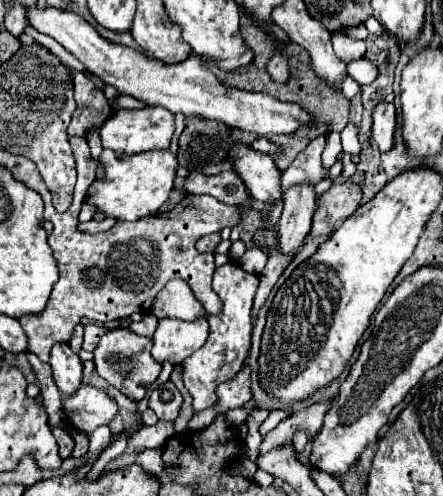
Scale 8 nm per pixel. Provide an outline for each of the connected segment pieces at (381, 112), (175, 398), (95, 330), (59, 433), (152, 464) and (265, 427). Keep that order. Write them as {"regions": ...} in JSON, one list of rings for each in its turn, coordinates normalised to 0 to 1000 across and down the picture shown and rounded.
{"regions":[[[[856,206],[842,218],[837,270],[842,270],[842,282],[851,286],[860,306],[883,302],[887,266],[892,266],[892,214],[878,210],[878,206]]],[[[372,770],[336,802],[336,823],[359,839],[359,847],[377,847],[377,851],[391,851],[404,839],[409,815],[413,815],[413,798],[391,770]]],[[[196,653],[192,657],[192,685],[187,685],[187,706],[210,706],[223,694],[223,681],[242,669],[242,661],[214,657],[214,653]]],[[[120,863],[120,879],[124,879],[129,895],[133,895],[133,919],[138,923],[160,919],[160,911],[165,911],[165,883],[138,863]]],[[[372,895],[368,899],[354,899],[354,903],[327,903],[309,915],[309,935],[318,935],[327,948],[336,944],[336,952],[345,956],[363,956],[377,948],[372,931],[368,931],[368,911],[372,911]]],[[[625,827],[625,831],[612,831],[607,839],[603,839],[603,847],[585,859],[585,871],[589,871],[589,879],[598,883],[603,879],[603,871],[612,871],[639,843],[648,843],[652,835],[648,831],[639,831],[639,827]]]]}

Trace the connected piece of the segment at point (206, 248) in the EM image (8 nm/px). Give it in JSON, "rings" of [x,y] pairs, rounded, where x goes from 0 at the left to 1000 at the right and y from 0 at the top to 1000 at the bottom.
{"rings":[[[494,472],[458,476],[458,480],[445,488],[445,504],[449,504],[449,508],[481,508],[494,488],[499,488],[499,476],[494,476]]]}

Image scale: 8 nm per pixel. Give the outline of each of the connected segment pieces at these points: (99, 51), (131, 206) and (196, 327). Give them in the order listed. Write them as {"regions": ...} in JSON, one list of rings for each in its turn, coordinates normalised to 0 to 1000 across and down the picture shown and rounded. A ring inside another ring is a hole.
{"regions":[[[[65,16],[65,44],[79,60],[124,77],[147,101],[156,101],[201,145],[219,149],[237,169],[264,177],[269,190],[291,190],[318,202],[327,214],[368,214],[391,230],[445,234],[458,242],[490,242],[521,258],[571,266],[580,274],[621,274],[666,270],[679,254],[702,246],[707,230],[684,222],[670,210],[630,206],[616,194],[589,185],[553,185],[540,177],[508,173],[463,129],[436,109],[418,125],[377,133],[363,121],[332,117],[327,109],[237,81],[201,44],[156,20],[129,16]]],[[[233,302],[223,323],[237,351],[201,375],[192,407],[214,415],[219,427],[233,427],[242,440],[296,448],[345,435],[391,379],[400,319],[381,302],[341,302],[300,315],[287,310],[287,319],[269,319],[255,302]]],[[[395,641],[359,645],[359,657],[345,673],[345,722],[359,734],[413,734],[436,710],[445,710],[472,681],[467,645],[413,649]]]]}

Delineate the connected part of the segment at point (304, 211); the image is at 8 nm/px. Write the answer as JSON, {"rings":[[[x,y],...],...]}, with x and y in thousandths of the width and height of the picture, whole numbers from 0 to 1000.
{"rings":[[[661,375],[643,387],[643,415],[630,444],[630,508],[675,508],[688,476],[702,464],[707,431],[711,431],[711,387],[702,375]]]}

